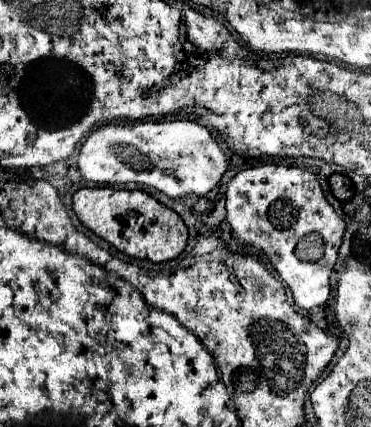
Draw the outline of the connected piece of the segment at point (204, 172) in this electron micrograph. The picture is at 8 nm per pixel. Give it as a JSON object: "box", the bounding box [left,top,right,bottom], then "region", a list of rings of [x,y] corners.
{"box":[78,120,228,200],"region":[[[170,120],[170,122],[134,122],[132,126],[118,126],[106,124],[92,132],[84,142],[78,158],[78,170],[84,180],[96,184],[138,184],[154,188],[168,198],[176,200],[182,196],[206,196],[224,176],[228,168],[228,160],[220,150],[218,142],[212,138],[210,130],[202,124],[190,120]]]}

